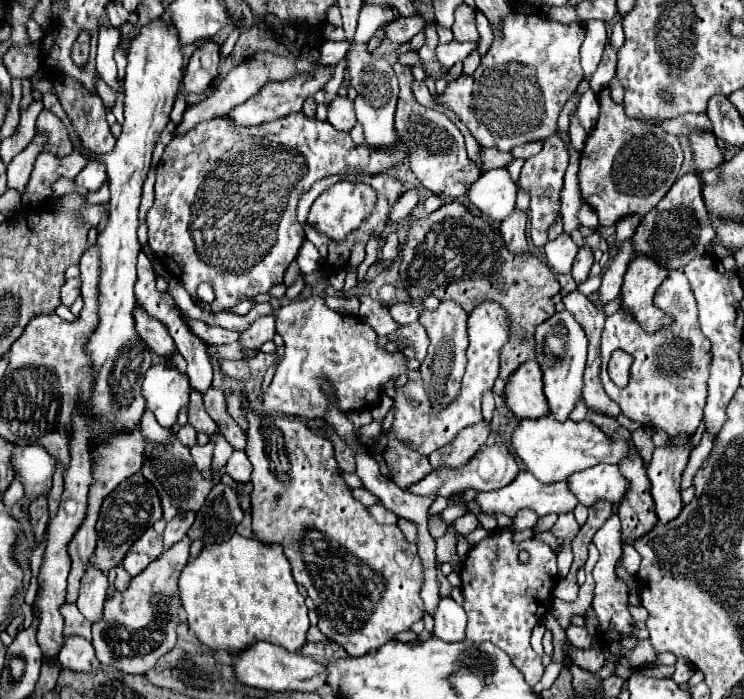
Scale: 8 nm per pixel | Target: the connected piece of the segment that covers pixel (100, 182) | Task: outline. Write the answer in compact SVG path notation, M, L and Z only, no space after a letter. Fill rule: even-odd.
M86 164L84 170L74 178L74 182L88 192L98 192L106 184L106 166Z

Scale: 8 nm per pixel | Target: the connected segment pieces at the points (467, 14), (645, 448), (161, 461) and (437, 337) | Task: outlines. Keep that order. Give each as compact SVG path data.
M460 4L456 8L456 22L452 26L452 32L458 42L466 42L466 40L476 42L480 38L476 24L474 24L474 10L468 8L466 4Z
M640 427L638 430L632 432L632 440L638 453L640 454L644 464L648 466L652 459L654 451L654 444L652 443L652 428Z
M144 412L140 418L140 430L142 434L148 438L148 446L146 446L146 464L142 466L142 474L148 482L152 482L160 494L162 500L162 508L164 508L164 518L172 520L178 512L186 512L186 510L200 510L200 506L204 504L208 492L212 490L212 482L206 480L194 466L192 456L190 456L190 448L182 446L178 442L178 438L162 428L154 416L150 412Z
M444 300L438 306L438 310L434 312L424 310L420 316L420 324L426 328L426 334L430 338L430 348L420 366L420 372L422 372L422 382L430 398L432 410L442 410L444 404L454 402L454 398L458 398L460 394L462 374L466 370L466 346L468 346L466 320L468 320L466 312L452 300Z

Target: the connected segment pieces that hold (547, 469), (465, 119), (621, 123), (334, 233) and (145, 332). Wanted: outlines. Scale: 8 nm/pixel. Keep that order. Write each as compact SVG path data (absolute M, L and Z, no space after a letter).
M542 416L536 420L520 420L518 422L518 426L512 432L512 450L518 454L518 458L526 464L526 468L540 482L550 484L550 482L566 480L570 474L586 470L600 462L618 464L626 456L628 444L606 438L606 434L602 434L588 420L556 422L550 416Z
M512 2L510 14L492 32L494 42L476 72L450 80L434 100L452 110L482 148L510 152L518 144L544 140L558 130L558 114L584 78L580 66L584 26L546 20L542 12L528 12L524 4Z
M608 88L598 94L598 102L600 102L600 116L582 150L578 180L580 180L582 198L586 204L590 204L596 210L600 226L612 226L624 216L648 214L666 196L666 192L672 188L672 184L678 178L684 152L680 148L680 140L676 136L666 134L660 126L628 118L622 104L612 102Z
M338 182L334 188L326 190L322 196L316 198L316 202L310 208L308 220L310 224L314 224L316 230L320 230L322 234L326 234L330 240L334 242L344 242L344 238L348 234L352 234L354 230L360 228L360 224L372 214L374 206L376 206L376 190L372 190L366 184L354 184L354 182Z
M138 304L134 308L134 324L136 324L138 336L148 344L152 352L156 352L158 356L172 354L174 340L170 338L166 326L162 326L162 322L154 322L154 318L146 314L146 310L138 310Z

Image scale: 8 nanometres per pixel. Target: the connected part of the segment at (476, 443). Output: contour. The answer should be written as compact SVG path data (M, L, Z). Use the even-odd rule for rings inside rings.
M488 420L476 422L474 426L466 426L466 430L458 432L458 438L454 438L454 442L450 442L450 444L434 450L434 454L430 454L432 468L440 468L440 466L460 468L460 466L464 466L484 446L488 434L490 434Z

